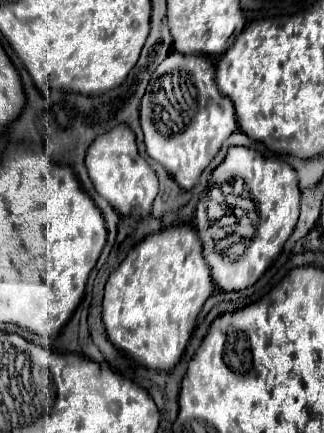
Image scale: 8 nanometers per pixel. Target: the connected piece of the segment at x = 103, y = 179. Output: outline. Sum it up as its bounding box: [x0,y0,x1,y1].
[85,124,159,216]

